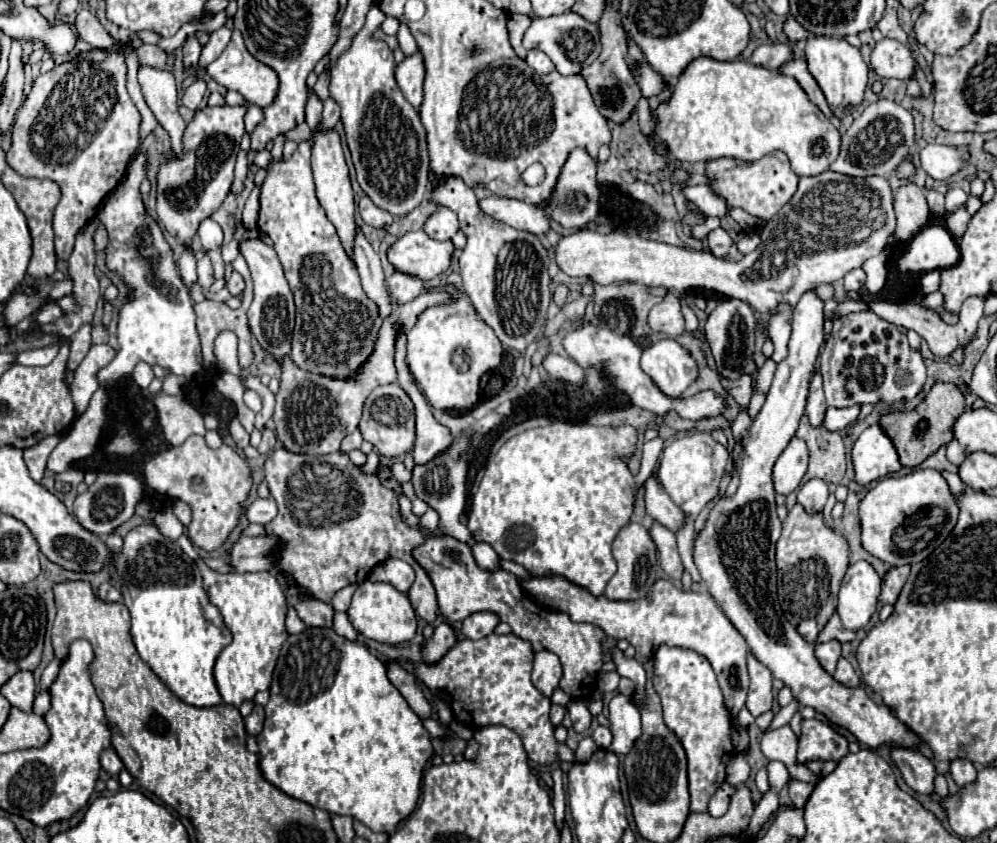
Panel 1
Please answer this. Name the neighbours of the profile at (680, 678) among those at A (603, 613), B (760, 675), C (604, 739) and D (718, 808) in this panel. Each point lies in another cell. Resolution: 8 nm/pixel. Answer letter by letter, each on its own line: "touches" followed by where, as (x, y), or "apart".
A: touches (716, 680)
B: apart
C: apart
D: touches (713, 794)

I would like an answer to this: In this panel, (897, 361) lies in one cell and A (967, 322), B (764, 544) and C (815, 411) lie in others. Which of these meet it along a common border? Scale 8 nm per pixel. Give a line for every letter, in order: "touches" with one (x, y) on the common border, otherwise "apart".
A: touches (883, 318)
B: touches (817, 355)
C: touches (822, 386)

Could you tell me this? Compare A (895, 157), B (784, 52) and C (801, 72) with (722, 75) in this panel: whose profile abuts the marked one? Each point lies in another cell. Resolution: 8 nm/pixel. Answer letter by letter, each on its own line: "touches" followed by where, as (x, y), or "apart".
A: touches (838, 153)
B: touches (761, 66)
C: touches (804, 92)

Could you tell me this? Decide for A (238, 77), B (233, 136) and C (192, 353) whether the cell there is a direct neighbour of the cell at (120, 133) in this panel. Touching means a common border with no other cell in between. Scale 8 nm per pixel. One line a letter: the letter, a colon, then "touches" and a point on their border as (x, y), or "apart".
A: apart
B: apart
C: touches (117, 184)

